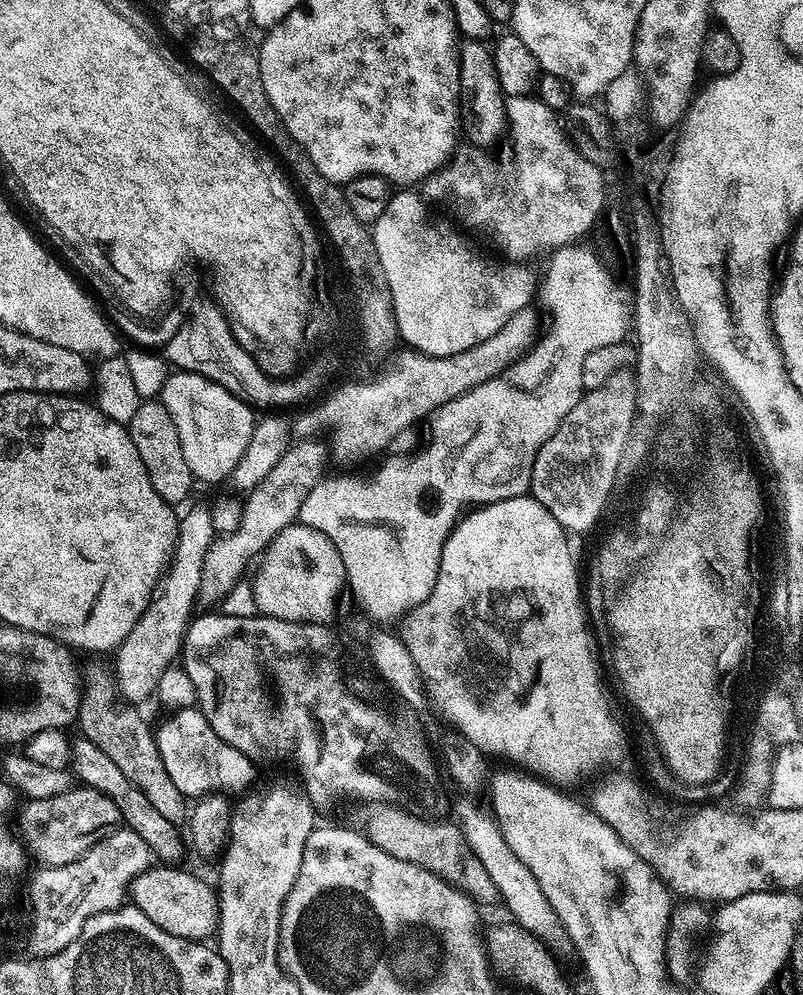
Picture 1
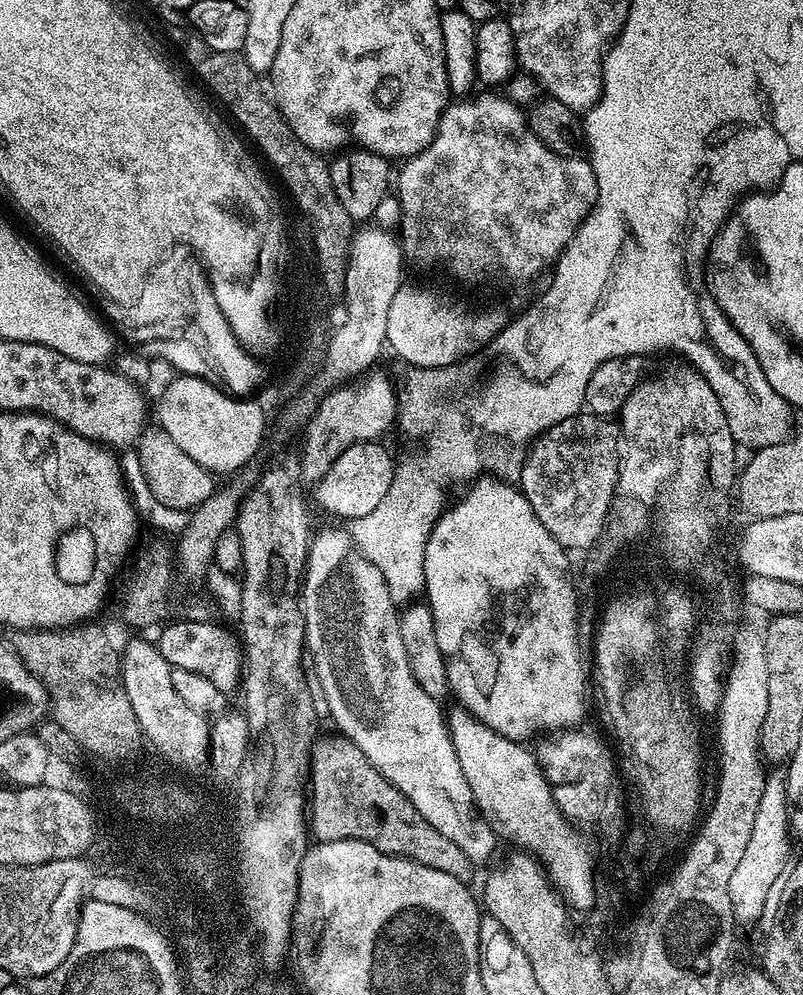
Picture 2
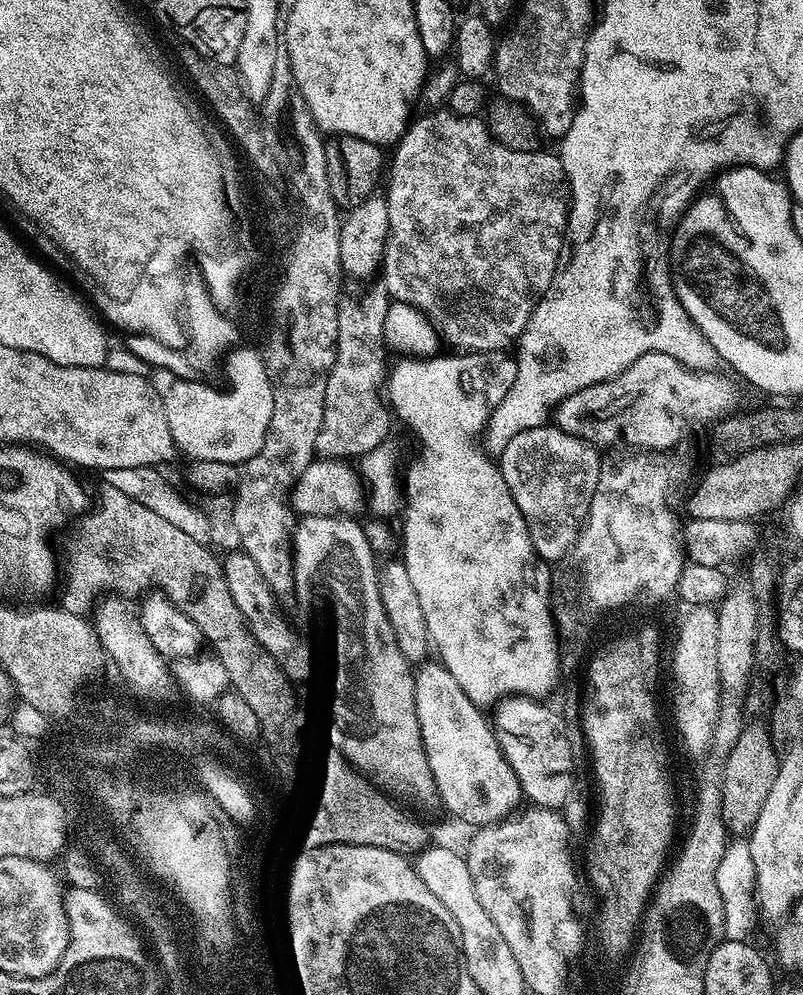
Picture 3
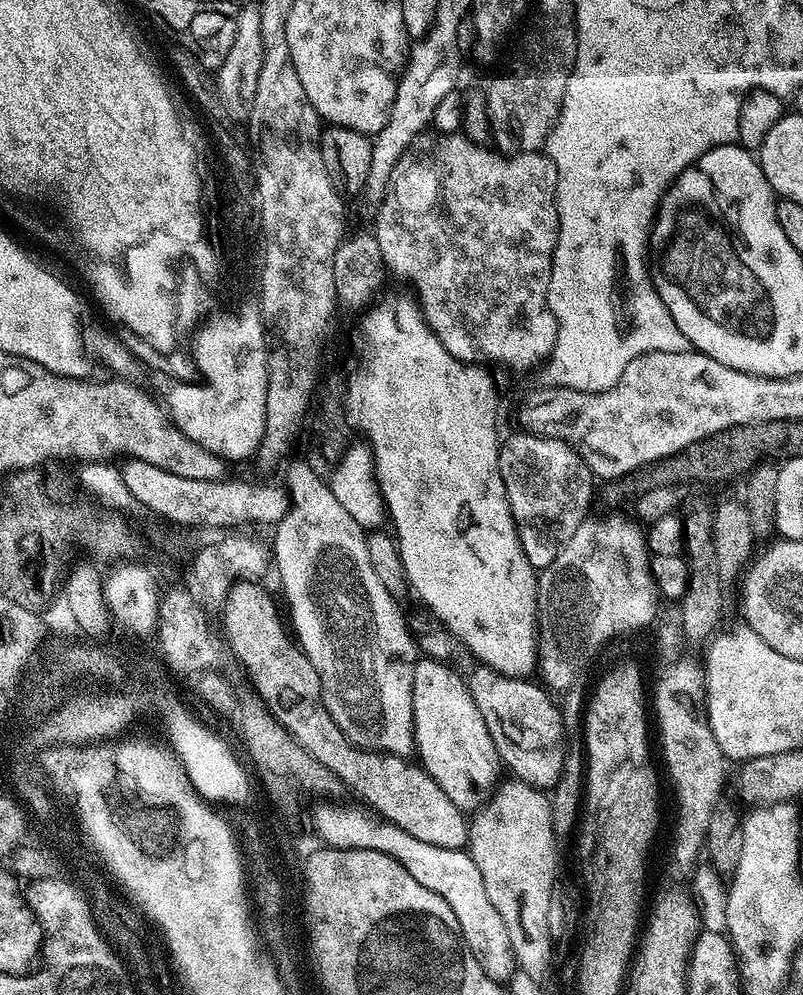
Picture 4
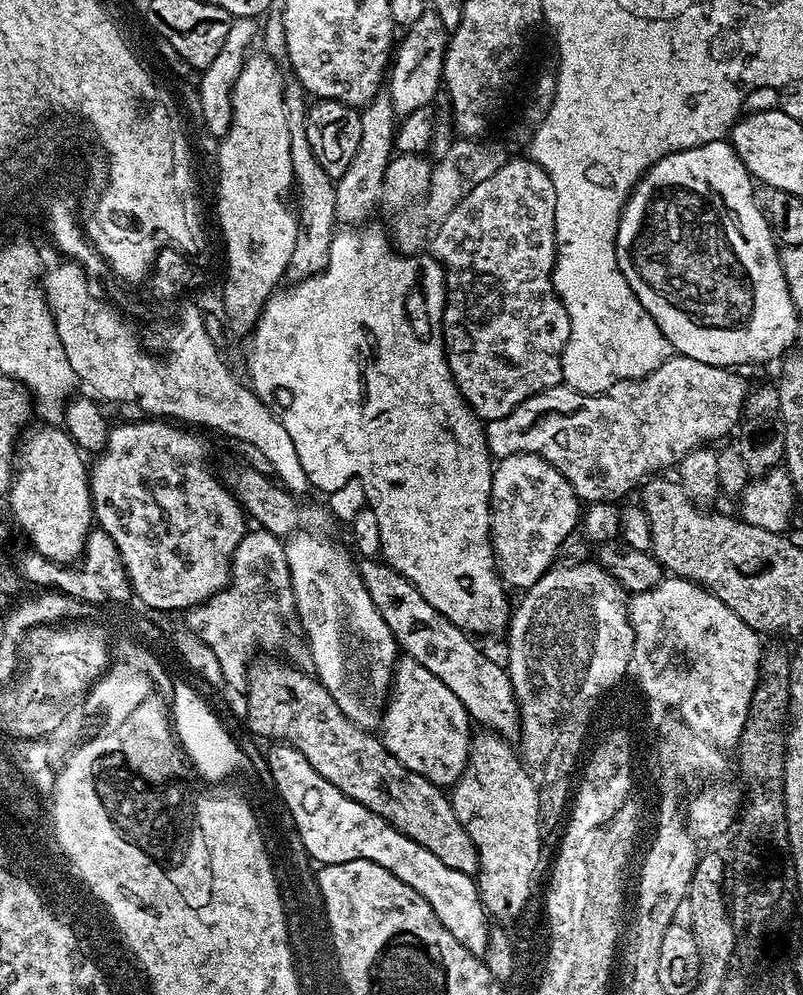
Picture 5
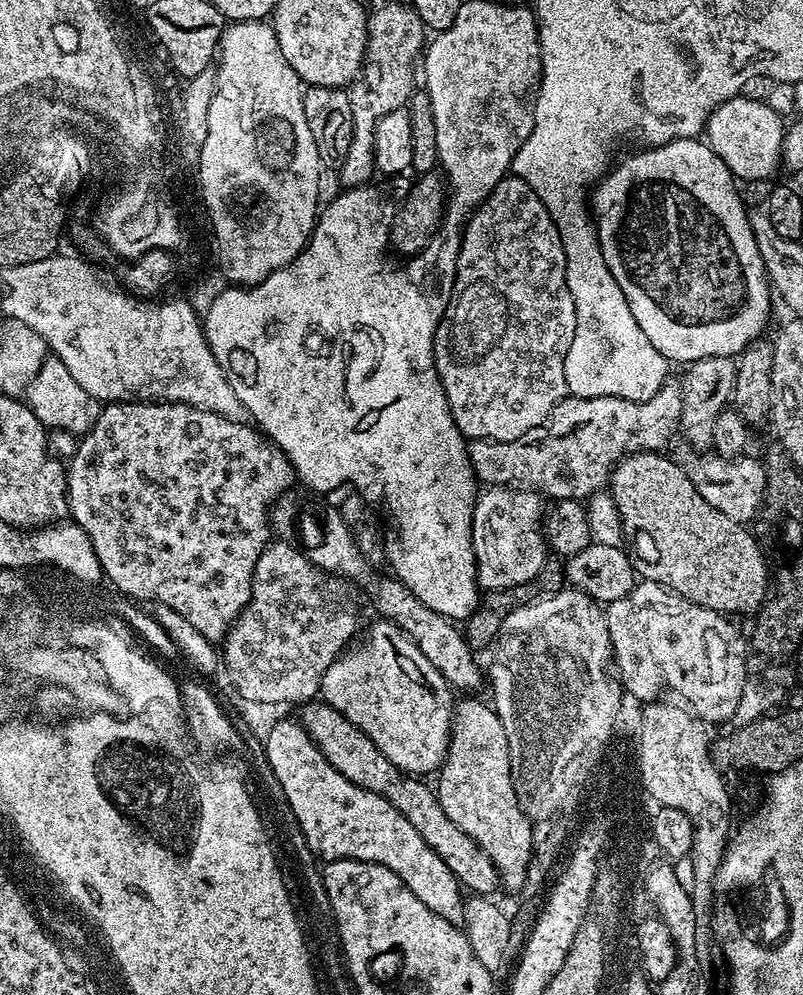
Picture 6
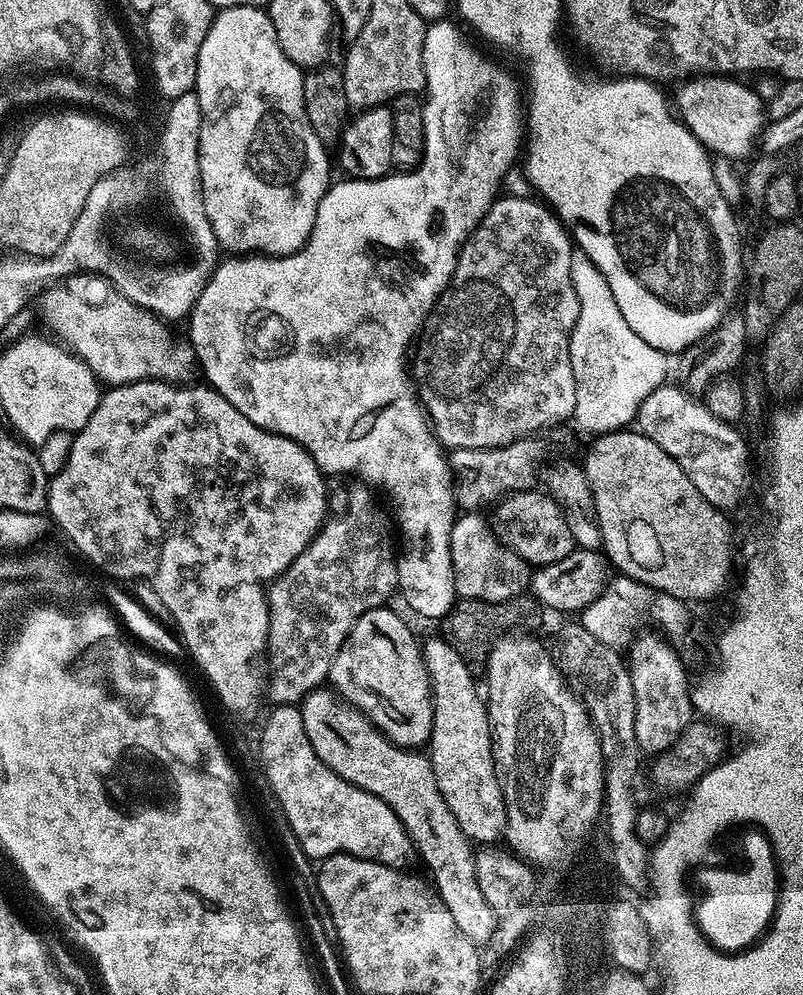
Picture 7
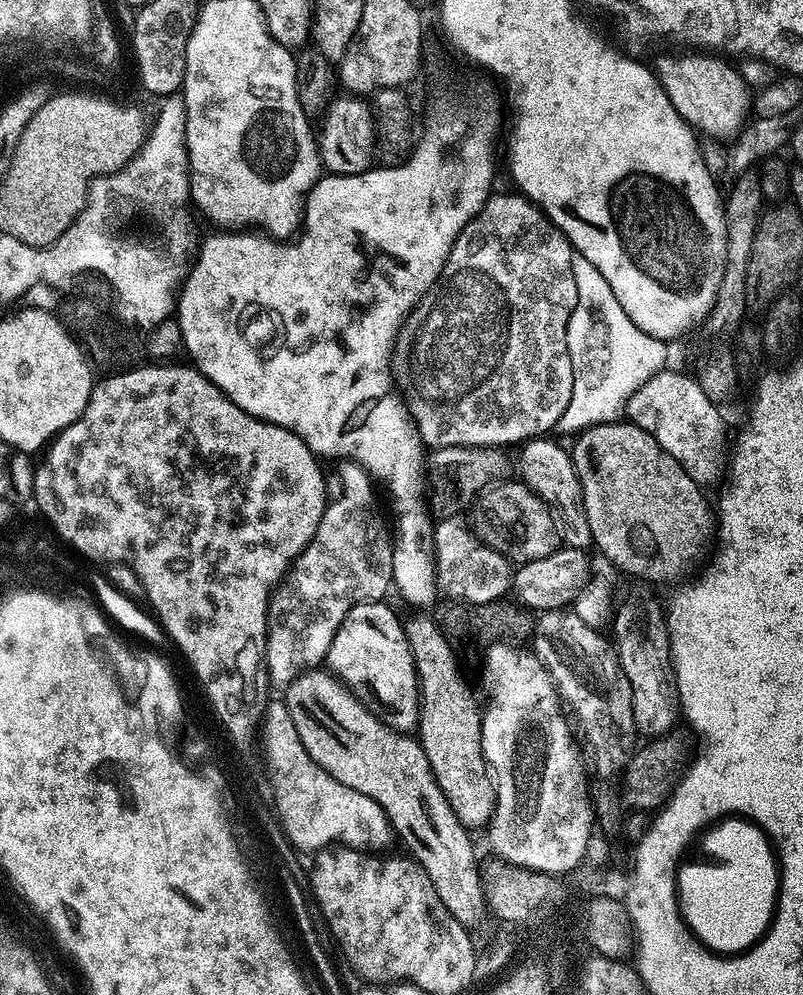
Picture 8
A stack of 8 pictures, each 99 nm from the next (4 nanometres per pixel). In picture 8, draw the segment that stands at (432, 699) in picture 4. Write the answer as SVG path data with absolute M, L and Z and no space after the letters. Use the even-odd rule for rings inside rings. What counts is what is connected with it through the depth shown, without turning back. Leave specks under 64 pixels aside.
M383 603L371 604L369 608L358 610L352 615L351 622L340 635L340 641L332 651L332 657L326 665L327 672L337 681L340 688L349 693L363 708L373 715L385 731L399 737L404 736L413 742L423 741L427 732L427 697L426 686L423 682L423 672L420 669L420 658L415 645L408 638L404 624L391 612L384 608Z

